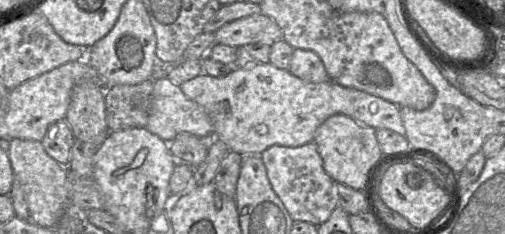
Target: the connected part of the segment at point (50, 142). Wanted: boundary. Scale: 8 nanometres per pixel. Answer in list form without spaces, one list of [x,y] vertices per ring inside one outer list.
[[[65,119],[50,124],[41,143],[50,157],[62,166],[68,166],[74,136]]]

